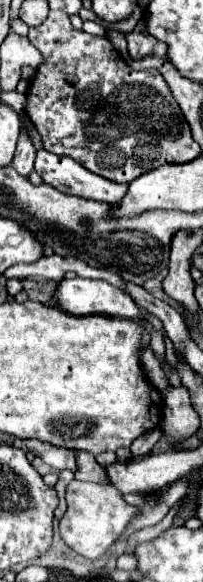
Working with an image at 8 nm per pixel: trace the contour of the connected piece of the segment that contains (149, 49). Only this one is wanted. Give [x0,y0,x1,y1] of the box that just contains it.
[126,20,166,60]

